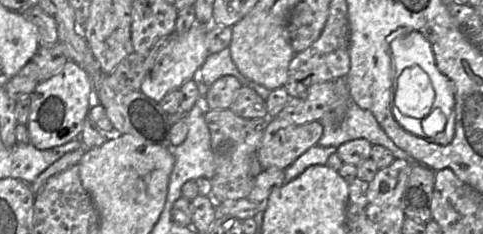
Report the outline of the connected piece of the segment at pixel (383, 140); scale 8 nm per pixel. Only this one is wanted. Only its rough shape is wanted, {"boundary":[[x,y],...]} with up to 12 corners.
{"boundary":[[353,102],[341,121],[327,112],[319,122],[321,146],[363,138],[412,158],[386,135],[374,115]]}

